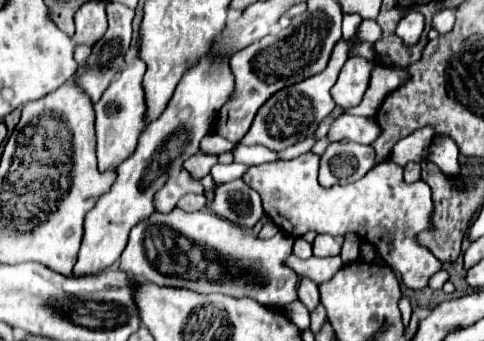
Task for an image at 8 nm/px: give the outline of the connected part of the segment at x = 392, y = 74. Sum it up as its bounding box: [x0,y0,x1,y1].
[344,67,406,117]

